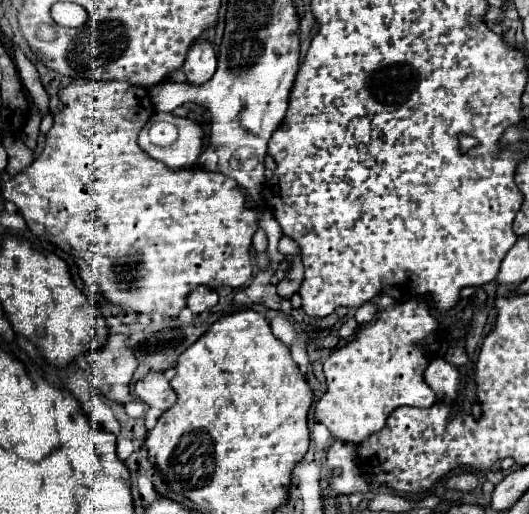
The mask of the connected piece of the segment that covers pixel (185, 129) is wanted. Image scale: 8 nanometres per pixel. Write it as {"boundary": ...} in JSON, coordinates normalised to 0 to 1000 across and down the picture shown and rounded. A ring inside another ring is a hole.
{"boundary":[[[295,218],[291,233],[295,237],[314,233],[329,241],[336,249],[336,272],[325,284],[306,288],[287,280],[280,268],[280,249],[268,249],[261,268],[265,288],[276,292],[276,300],[287,304],[291,311],[310,315],[318,327],[348,327],[367,319],[382,300],[382,268],[386,268],[382,245],[359,230],[333,230],[329,222],[318,222],[318,218]]]}

